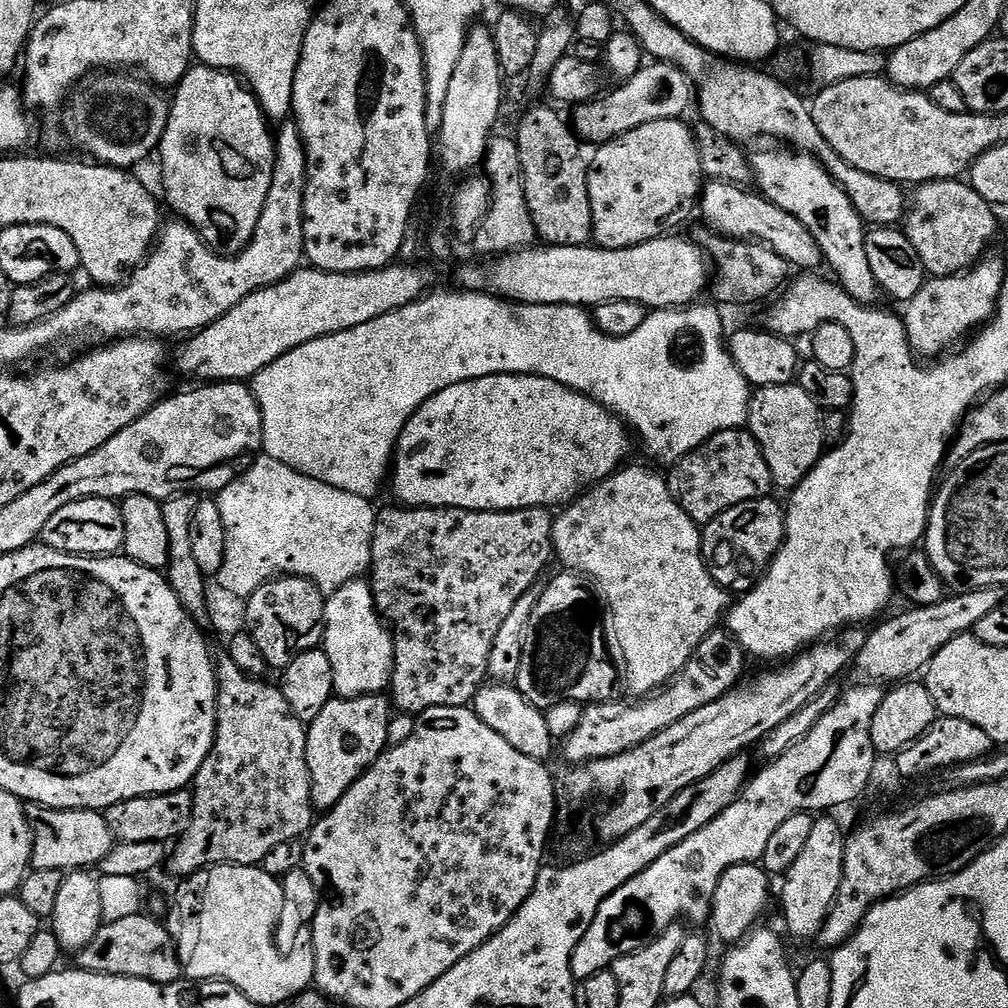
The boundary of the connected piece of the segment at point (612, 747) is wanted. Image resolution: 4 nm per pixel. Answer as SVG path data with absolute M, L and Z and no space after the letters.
M717 630L706 634L686 666L682 666L678 675L673 676L670 683L655 694L632 702L636 704L605 702L587 705L582 714L582 722L578 722L576 729L563 741L564 756L569 760L567 763L575 766L634 750L634 746L642 746L642 742L654 738L654 734L686 718L686 714L694 714L694 710L702 710L702 706L718 702L718 698L728 695L741 683L744 660L744 647L732 637L731 632Z

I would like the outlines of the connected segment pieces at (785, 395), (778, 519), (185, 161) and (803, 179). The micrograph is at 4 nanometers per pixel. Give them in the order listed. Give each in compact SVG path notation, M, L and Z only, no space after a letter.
M796 382L759 389L752 397L746 428L758 442L777 489L797 488L826 451L822 410Z
M772 496L742 502L703 525L700 548L714 578L730 594L748 592L768 570L784 541L786 508Z
M203 66L189 67L188 73L176 85L174 95L170 100L166 134L162 138L158 149L160 172L164 175L164 192L168 195L168 204L176 211L176 214L182 217L185 224L190 224L192 229L208 243L212 251L221 254L243 252L245 246L251 242L254 230L262 218L262 210L266 206L266 198L270 194L270 186L272 185L274 170L276 169L276 140L274 139L273 129L272 132L268 129L270 127L270 121L264 115L263 110L260 108L260 103L256 100L255 94L253 94L251 88L246 86L245 81L231 72L222 71L221 68L205 68Z
M768 146L765 152L753 155L750 163L754 184L760 195L765 196L771 204L786 210L786 214L794 214L794 218L798 218L798 222L802 222L802 226L814 234L814 242L818 242L821 257L836 271L835 279L840 287L846 289L850 298L859 304L875 305L882 293L874 278L874 270L870 270L870 258L866 258L866 225L858 210L854 210L854 202L850 202L843 186L812 155L801 154L788 146Z

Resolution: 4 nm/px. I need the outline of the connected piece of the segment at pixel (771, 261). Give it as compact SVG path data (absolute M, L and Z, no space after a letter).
M708 230L698 237L698 243L714 269L710 292L716 295L717 305L756 304L771 292L779 293L789 283L790 265L784 261L782 254L766 244L758 244L754 240L731 240L728 236L713 234Z

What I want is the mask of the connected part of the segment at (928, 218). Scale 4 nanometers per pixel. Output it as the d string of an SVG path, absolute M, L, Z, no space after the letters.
M960 178L932 180L929 184L919 185L915 192L916 197L913 200L911 197L910 211L903 221L902 231L910 238L914 250L918 250L925 273L929 277L956 276L979 264L991 249L988 247L1000 228L996 221L997 209L987 204L972 189L971 183Z

